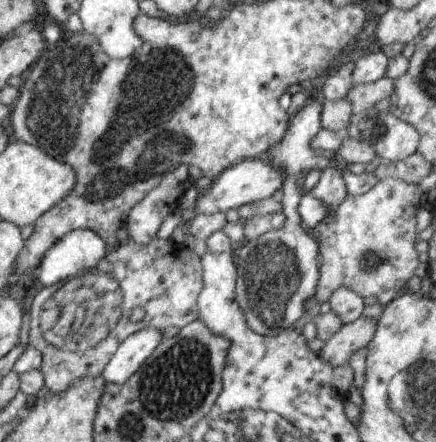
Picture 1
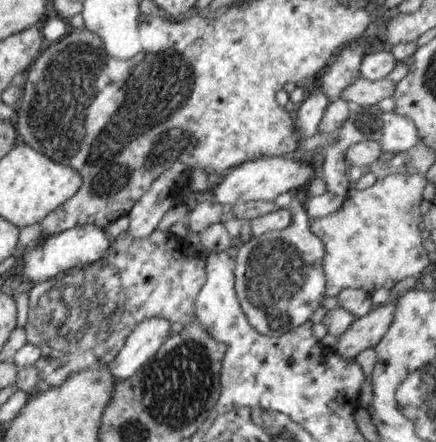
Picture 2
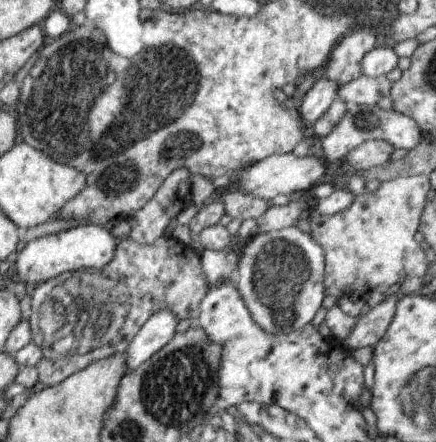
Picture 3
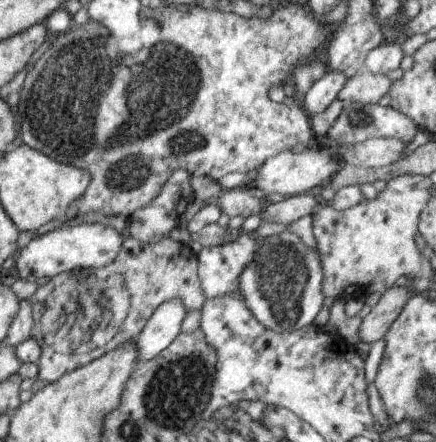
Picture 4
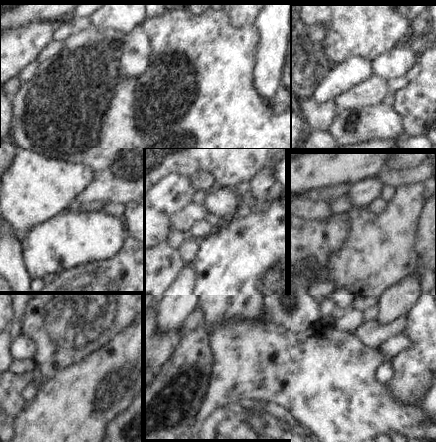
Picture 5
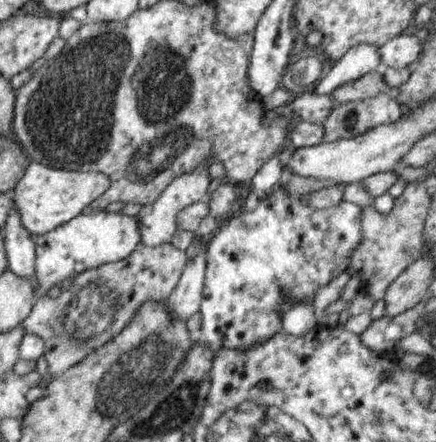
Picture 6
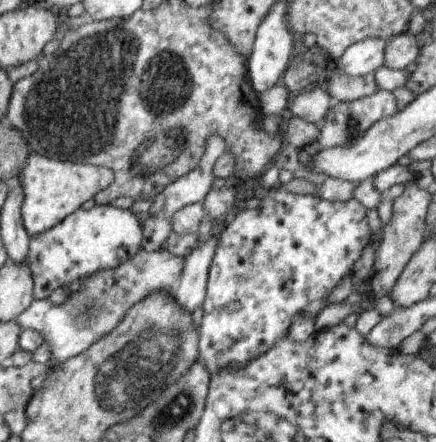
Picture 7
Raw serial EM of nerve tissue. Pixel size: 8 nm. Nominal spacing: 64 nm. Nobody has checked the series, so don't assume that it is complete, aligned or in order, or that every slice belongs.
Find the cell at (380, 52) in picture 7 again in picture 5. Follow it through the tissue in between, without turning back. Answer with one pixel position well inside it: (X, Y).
(354, 70)

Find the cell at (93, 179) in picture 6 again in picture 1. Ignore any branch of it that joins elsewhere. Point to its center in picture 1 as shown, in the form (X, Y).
(23, 182)

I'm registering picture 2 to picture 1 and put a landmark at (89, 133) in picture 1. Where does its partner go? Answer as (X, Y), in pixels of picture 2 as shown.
(89, 134)

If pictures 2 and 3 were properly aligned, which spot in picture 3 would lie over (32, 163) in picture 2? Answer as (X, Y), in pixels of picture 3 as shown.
(30, 160)

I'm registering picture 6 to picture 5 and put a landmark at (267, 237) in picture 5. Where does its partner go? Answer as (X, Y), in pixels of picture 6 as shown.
(272, 239)

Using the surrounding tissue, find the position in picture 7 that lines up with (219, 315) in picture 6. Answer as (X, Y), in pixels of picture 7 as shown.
(218, 315)

